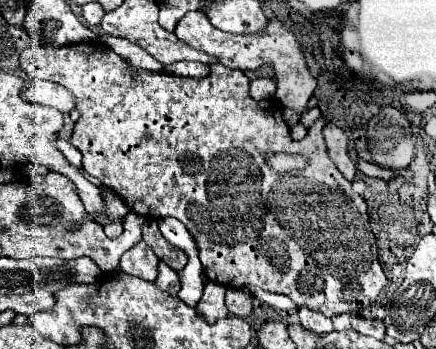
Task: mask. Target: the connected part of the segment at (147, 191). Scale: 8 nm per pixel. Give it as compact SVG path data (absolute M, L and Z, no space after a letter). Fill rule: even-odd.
M101 42L69 44L69 46L61 46L57 50L45 48L45 46L29 46L21 54L21 68L29 78L57 82L75 94L77 110L81 112L81 118L75 124L75 134L71 136L71 142L83 154L83 170L89 176L95 176L103 186L115 190L115 194L119 194L119 198L123 198L135 214L143 214L145 218L173 216L173 218L181 220L199 244L199 258L205 268L205 276L211 282L217 282L217 284L223 284L229 288L243 288L245 284L253 284L263 290L289 296L299 308L305 306L305 308L321 310L327 316L337 316L343 312L359 312L363 306L369 306L377 298L377 294L383 290L383 286L387 284L387 276L379 264L379 250L375 244L375 236L369 226L367 204L359 194L355 194L351 190L351 182L343 178L343 174L337 170L337 166L329 158L325 138L321 134L321 130L329 122L327 116L317 118L311 124L309 134L303 140L295 142L289 136L289 126L285 124L285 120L281 116L281 104L275 98L255 102L249 96L249 78L241 70L231 70L223 64L215 64L215 66L211 66L211 74L205 78L183 78L183 76L175 76L175 74L167 74L167 72L165 74L147 74L147 78L131 78L125 74L127 70L123 70L123 60L115 52L107 50L107 46L103 46ZM265 152L295 152L295 154L307 158L309 168L301 170L299 174L275 174L267 164L263 164Z

